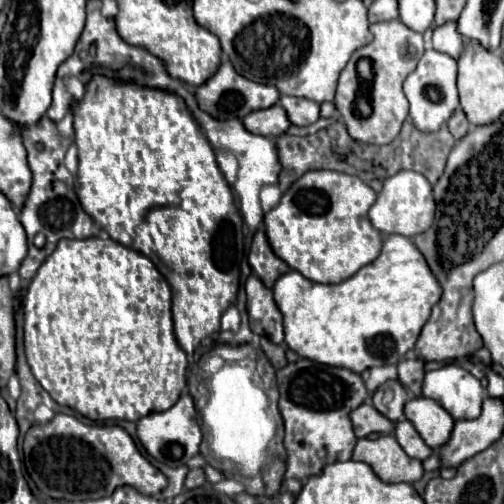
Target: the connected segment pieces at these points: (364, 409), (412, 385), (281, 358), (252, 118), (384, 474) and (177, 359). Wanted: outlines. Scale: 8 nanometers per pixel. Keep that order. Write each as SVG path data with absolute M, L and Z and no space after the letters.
M362 403L358 409L354 409L350 413L350 419L356 437L368 437L370 433L390 433L390 429L394 427L394 423L386 417L380 417L380 413L376 413L370 403Z
M402 359L398 363L398 381L408 389L410 397L420 397L420 387L424 379L424 361L420 359Z
M262 337L260 339L260 347L266 353L266 357L270 359L270 363L274 365L274 369L282 369L288 363L286 361L286 347L284 345L276 345L268 337Z
M272 105L268 109L258 109L258 111L252 111L250 115L246 115L244 125L250 133L278 137L284 131L288 131L290 121L288 121L286 111L280 105Z
M380 435L378 439L358 439L358 445L354 449L354 455L352 455L354 461L364 461L368 463L374 473L384 481L384 483L414 483L418 479L422 479L424 475L424 467L422 467L422 461L420 459L412 459L406 455L406 451L398 445L398 441L392 437L392 435Z
M100 237L60 239L56 251L40 265L40 269L36 271L34 279L28 285L28 291L24 295L24 351L26 351L34 377L50 393L50 397L54 401L82 413L84 417L88 417L92 421L108 421L108 419L138 421L150 413L160 413L160 411L170 409L178 401L180 391L186 387L186 367L188 367L186 353L180 349L180 345L174 337L171 305L171 289L168 281L158 273L154 263L148 257L144 257L142 253L138 253L130 247L124 247L112 239L100 239Z

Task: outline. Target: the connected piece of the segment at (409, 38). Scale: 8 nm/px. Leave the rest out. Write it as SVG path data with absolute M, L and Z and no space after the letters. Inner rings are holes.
M400 19L370 25L374 39L362 49L354 51L348 65L340 73L336 91L336 109L340 111L352 139L372 145L386 145L394 141L408 117L408 99L404 97L402 83L416 69L422 53L424 39L420 33L408 29ZM362 61L370 61L366 69Z

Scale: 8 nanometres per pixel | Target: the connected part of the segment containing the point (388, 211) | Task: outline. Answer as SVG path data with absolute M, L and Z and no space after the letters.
M398 171L384 181L376 203L368 211L368 217L372 225L384 235L398 233L404 237L414 237L418 233L424 233L432 225L434 209L436 203L432 199L432 185L428 183L428 179L416 171Z

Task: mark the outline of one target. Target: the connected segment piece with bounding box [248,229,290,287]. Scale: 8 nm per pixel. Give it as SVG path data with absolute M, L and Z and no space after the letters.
M262 229L256 231L256 235L252 239L252 249L250 249L248 261L252 265L252 271L264 281L266 287L272 287L274 281L290 269L280 257L274 255L274 251L266 239L266 233Z

